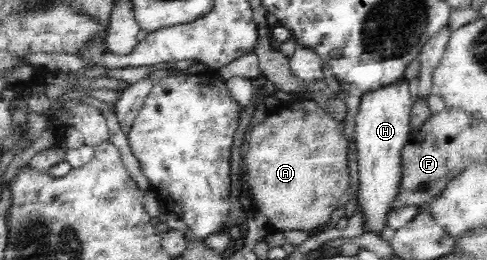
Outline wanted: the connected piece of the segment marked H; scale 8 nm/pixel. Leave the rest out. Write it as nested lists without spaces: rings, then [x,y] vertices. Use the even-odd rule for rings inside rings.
[[[406,78],[378,90],[362,93],[358,113],[355,116],[355,143],[357,163],[360,167],[360,191],[358,201],[366,211],[366,225],[384,233],[388,212],[394,209],[403,177],[403,147],[411,138],[411,109],[414,105],[414,84]]]

